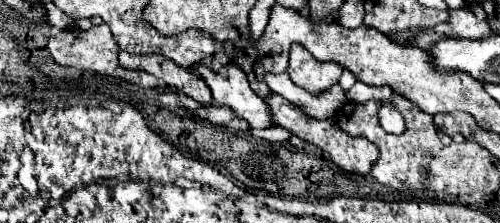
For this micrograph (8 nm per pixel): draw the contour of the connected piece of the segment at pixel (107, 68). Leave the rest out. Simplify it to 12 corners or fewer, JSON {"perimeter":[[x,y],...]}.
{"perimeter":[[107,24],[59,30],[47,44],[61,66],[155,88],[147,72],[119,68]]}

